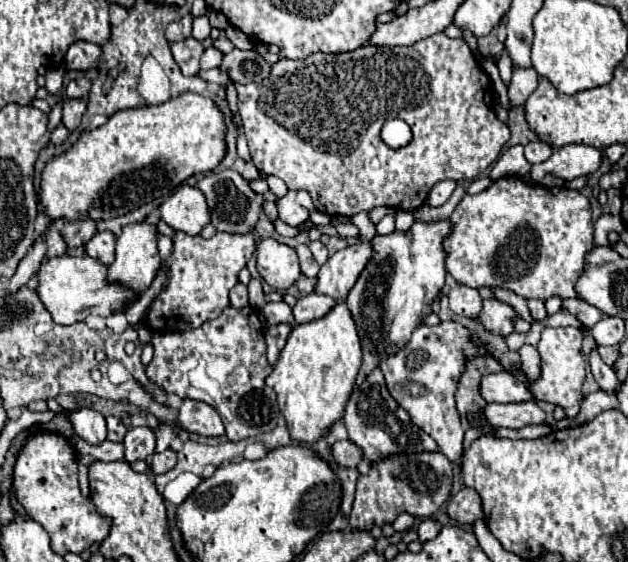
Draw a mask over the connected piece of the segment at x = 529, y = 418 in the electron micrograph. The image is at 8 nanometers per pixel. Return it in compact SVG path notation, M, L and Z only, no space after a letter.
M536 399L512 405L488 403L488 407L484 409L484 417L494 427L510 427L510 429L520 429L526 425L544 425L546 421L546 413L542 411Z

